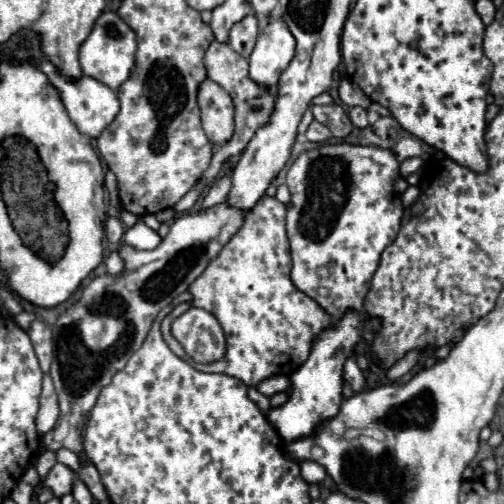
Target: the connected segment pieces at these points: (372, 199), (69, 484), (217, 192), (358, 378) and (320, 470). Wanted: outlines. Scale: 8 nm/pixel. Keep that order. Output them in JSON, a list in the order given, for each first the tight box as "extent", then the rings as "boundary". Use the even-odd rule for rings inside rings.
[{"extent":[286,144,404,320],"boundary":[[[322,144],[314,150],[308,150],[304,154],[300,154],[296,158],[296,162],[292,164],[292,168],[288,170],[286,174],[286,186],[292,194],[292,200],[288,204],[288,216],[286,216],[286,228],[288,228],[288,240],[290,240],[290,250],[292,250],[292,284],[302,290],[304,294],[308,294],[312,300],[316,300],[334,320],[338,320],[348,308],[354,308],[354,310],[362,310],[362,304],[364,304],[364,296],[368,294],[368,288],[370,288],[370,280],[372,280],[372,274],[376,272],[378,268],[378,262],[380,262],[380,254],[384,252],[384,248],[388,248],[388,244],[392,244],[392,240],[396,238],[398,234],[398,228],[400,228],[400,220],[402,220],[402,214],[404,214],[404,206],[400,202],[400,198],[394,194],[394,180],[400,176],[398,174],[398,160],[396,156],[392,154],[392,150],[384,150],[384,148],[378,148],[378,146],[352,146],[352,144]],[[324,288],[328,294],[322,296],[318,290]]]},{"extent":[42,462,76,498],"boundary":[[[58,462],[58,464],[48,472],[48,476],[46,476],[46,480],[42,482],[42,486],[52,488],[54,496],[60,498],[60,496],[72,492],[74,480],[76,480],[74,470],[70,470],[66,464],[60,464],[60,462]]]},{"extent":[202,174,232,208],"boundary":[[[224,174],[220,180],[216,180],[216,182],[210,186],[206,198],[202,200],[202,208],[208,208],[208,206],[214,206],[214,204],[224,202],[230,190],[232,190],[232,178],[230,178],[230,174]]]},{"extent":[344,358,366,394],"boundary":[[[348,358],[348,360],[346,360],[346,364],[344,364],[344,380],[352,386],[352,390],[354,390],[356,394],[364,390],[366,380],[364,380],[362,370],[360,370],[360,368],[358,368],[358,364],[354,362],[354,358]]]},{"extent":[300,460,326,484],"boundary":[[[312,460],[302,462],[300,468],[302,468],[302,476],[304,476],[304,480],[306,480],[308,484],[320,482],[320,480],[324,480],[324,476],[326,476],[326,468],[320,466],[320,464],[316,464],[316,462],[312,462]]]}]

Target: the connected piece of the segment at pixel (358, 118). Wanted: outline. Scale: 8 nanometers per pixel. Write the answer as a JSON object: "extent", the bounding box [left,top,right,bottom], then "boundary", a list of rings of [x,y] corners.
{"extent":[350,106,368,128],"boundary":[[[356,106],[356,108],[352,108],[350,110],[350,120],[352,120],[352,124],[356,126],[356,128],[366,128],[368,126],[368,120],[366,120],[366,110],[364,108],[360,108],[360,106]]]}

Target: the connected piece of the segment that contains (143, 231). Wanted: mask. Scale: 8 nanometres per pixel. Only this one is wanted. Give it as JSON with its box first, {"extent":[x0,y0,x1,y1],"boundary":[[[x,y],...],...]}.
{"extent":[124,220,162,250],"boundary":[[[142,220],[136,226],[128,228],[124,234],[124,242],[138,248],[138,250],[154,250],[160,244],[160,240],[162,238],[158,236],[158,232],[148,228]]]}

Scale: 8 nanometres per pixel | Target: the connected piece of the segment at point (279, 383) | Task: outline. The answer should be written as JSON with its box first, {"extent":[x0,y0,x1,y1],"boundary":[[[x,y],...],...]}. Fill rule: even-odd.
{"extent":[256,376,290,398],"boundary":[[[272,376],[272,378],[268,378],[268,380],[262,380],[262,382],[256,386],[256,390],[270,398],[276,393],[288,390],[288,386],[290,386],[290,380],[288,380],[286,376]]]}

